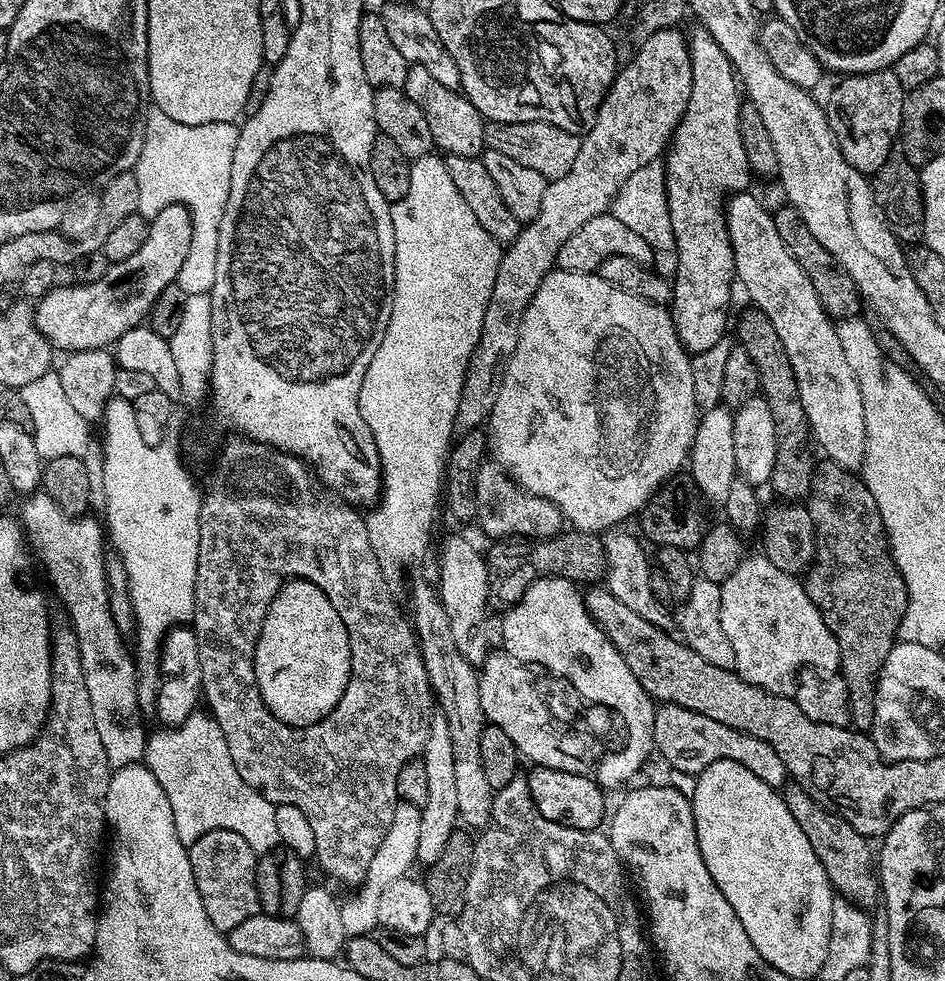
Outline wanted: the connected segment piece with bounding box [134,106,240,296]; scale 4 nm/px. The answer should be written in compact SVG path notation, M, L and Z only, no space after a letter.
M149 107L144 127L142 154L134 169L138 178L138 213L149 218L156 216L166 206L180 204L188 209L192 219L190 250L186 262L178 270L177 286L188 296L209 294L214 286L214 266L218 266L218 226L222 226L222 214L226 214L226 198L230 198L230 166L234 166L234 150L240 137L239 127L233 122L206 122L202 126L186 126L166 118L162 110Z

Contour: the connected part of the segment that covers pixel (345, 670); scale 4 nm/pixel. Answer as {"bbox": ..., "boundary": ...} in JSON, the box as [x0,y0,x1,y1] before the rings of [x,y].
{"bbox":[252,628,352,728],"boundary":[[[276,628],[276,640],[268,640],[268,644],[264,644],[260,633],[252,661],[264,705],[295,728],[326,719],[338,706],[352,673],[352,660],[336,660],[332,656],[332,644],[328,644],[324,628]]]}

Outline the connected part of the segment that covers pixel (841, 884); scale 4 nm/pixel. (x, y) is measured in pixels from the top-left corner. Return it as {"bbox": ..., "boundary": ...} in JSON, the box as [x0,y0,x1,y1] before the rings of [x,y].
{"bbox":[782,783,882,910],"boundary":[[[789,783],[782,795],[790,814],[794,814],[794,822],[798,822],[806,838],[810,838],[810,846],[814,846],[814,854],[818,854],[833,889],[843,899],[851,900],[865,910],[872,910],[875,904],[877,907],[882,893],[874,867],[874,848],[868,845],[871,844],[869,837],[858,834],[858,830],[854,830],[854,826],[850,826],[850,822],[843,820],[831,807],[823,808],[820,805],[823,803],[799,783]]]}

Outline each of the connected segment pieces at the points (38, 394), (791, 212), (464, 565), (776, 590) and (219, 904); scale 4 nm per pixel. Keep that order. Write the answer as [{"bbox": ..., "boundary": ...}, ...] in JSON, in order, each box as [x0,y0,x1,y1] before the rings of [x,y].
[{"bbox":[19,370,92,462],"boundary":[[[56,370],[48,371],[19,389],[21,398],[33,419],[30,431],[34,438],[34,446],[38,446],[38,454],[45,462],[54,458],[87,457],[88,443],[92,440],[87,418],[80,413],[83,411],[77,405],[70,402],[70,398],[66,398],[66,390],[62,390],[61,373],[56,372]]]},{"bbox":[772,206,862,322],"boundary":[[[791,206],[783,207],[775,209],[772,221],[782,242],[798,262],[798,266],[802,266],[806,278],[810,278],[810,286],[814,286],[814,294],[818,294],[818,302],[822,302],[822,310],[836,322],[859,317],[862,297],[856,289],[854,278],[850,278],[850,274],[846,274],[846,270],[842,270],[840,263],[832,257],[830,250],[826,250],[826,246],[822,246],[822,242],[818,242],[818,238],[814,238],[814,234],[810,234],[810,230],[806,226],[806,222],[802,222],[798,210],[794,210]]]},{"bbox":[438,536,490,666],"boundary":[[[448,536],[440,544],[440,584],[438,595],[442,606],[446,610],[446,618],[450,622],[450,635],[454,637],[454,646],[466,662],[473,666],[483,664],[487,658],[490,645],[488,645],[488,604],[490,605],[490,580],[488,578],[488,561],[485,553],[480,552],[464,536]]]},{"bbox":[720,554,840,694],"boundary":[[[748,554],[745,555],[744,561],[738,566],[738,570],[734,570],[734,574],[730,574],[730,578],[726,578],[726,582],[720,585],[720,589],[722,590],[722,630],[726,630],[726,638],[730,638],[730,646],[734,646],[734,662],[736,663],[734,671],[736,671],[747,684],[764,688],[767,692],[792,694],[795,693],[796,690],[796,681],[800,669],[809,666],[825,668],[831,672],[839,669],[840,651],[838,650],[838,642],[834,638],[834,634],[830,634],[830,630],[826,626],[822,613],[814,606],[814,602],[810,602],[803,583],[801,583],[793,573],[787,572],[786,570],[778,570],[778,566],[774,566],[774,562],[770,562],[768,557],[763,554],[757,554],[757,556]]]},{"bbox":[187,830,261,934],"boundary":[[[210,830],[193,844],[187,845],[187,849],[190,870],[194,870],[194,882],[198,886],[202,906],[206,906],[206,914],[219,932],[226,934],[234,930],[238,922],[261,915],[256,885],[258,856],[252,852],[246,839],[232,830]]]}]

